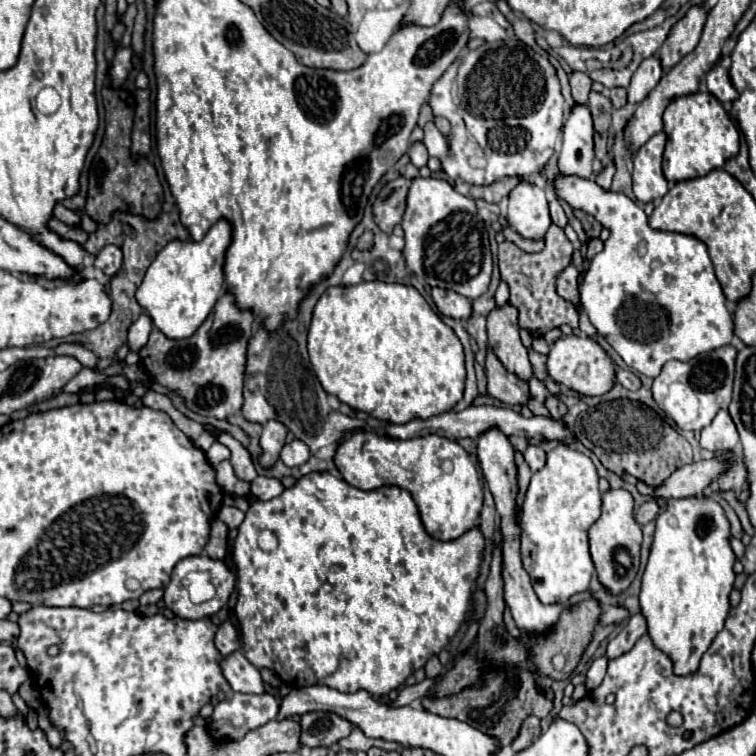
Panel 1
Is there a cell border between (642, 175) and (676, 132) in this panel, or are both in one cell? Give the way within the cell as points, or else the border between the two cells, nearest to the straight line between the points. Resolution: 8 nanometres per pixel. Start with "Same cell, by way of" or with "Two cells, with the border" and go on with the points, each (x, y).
Two cells, with the border (664, 131), (665, 134), (667, 134), (667, 143), (663, 154), (662, 169), (663, 174), (665, 175), (665, 178), (667, 179), (667, 182), (670, 185)

